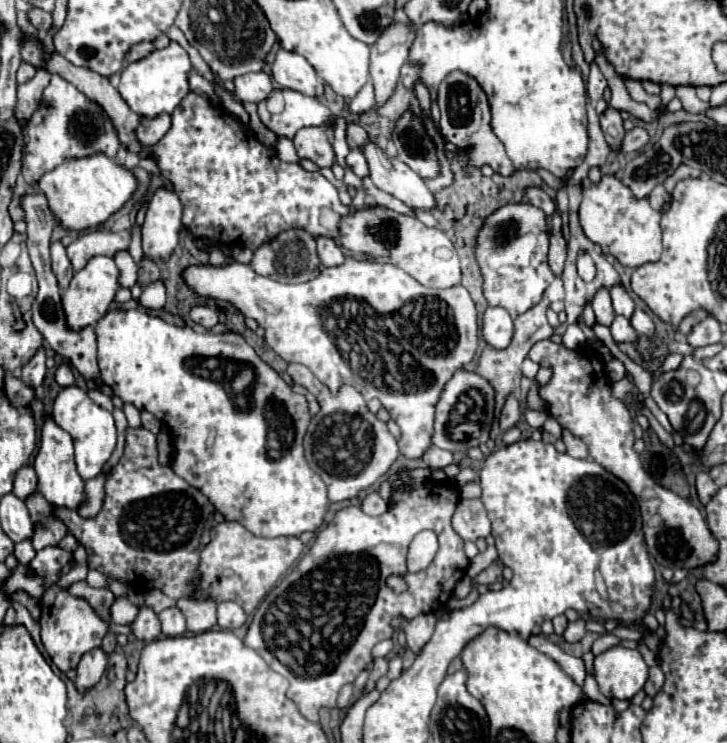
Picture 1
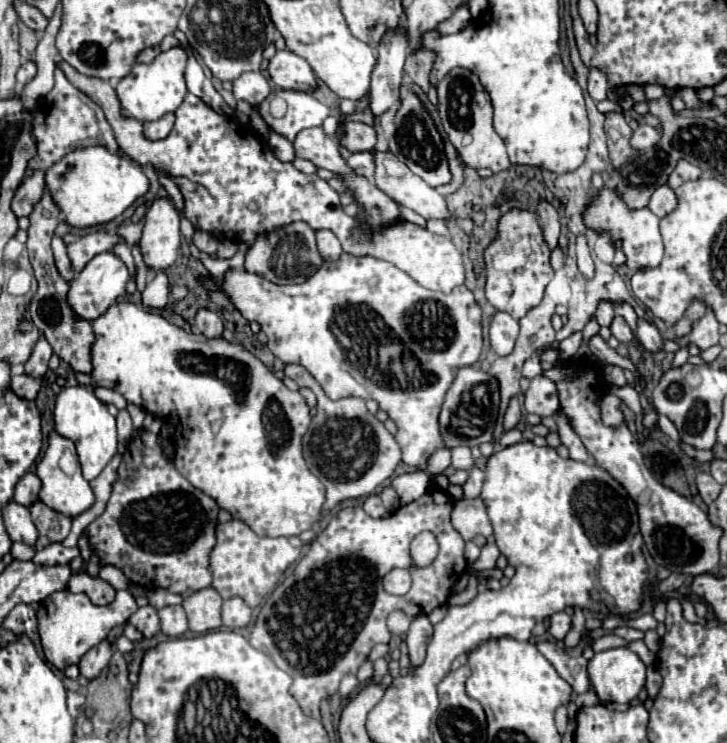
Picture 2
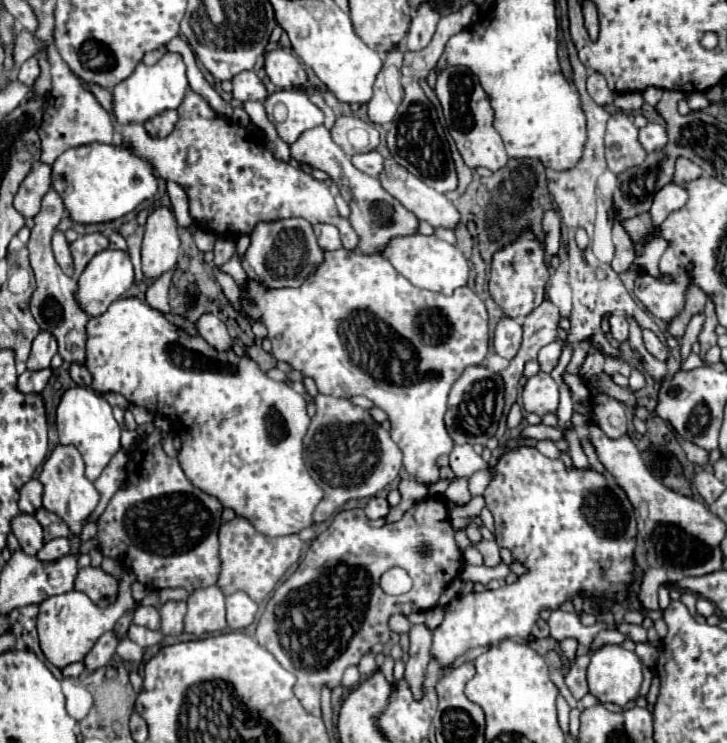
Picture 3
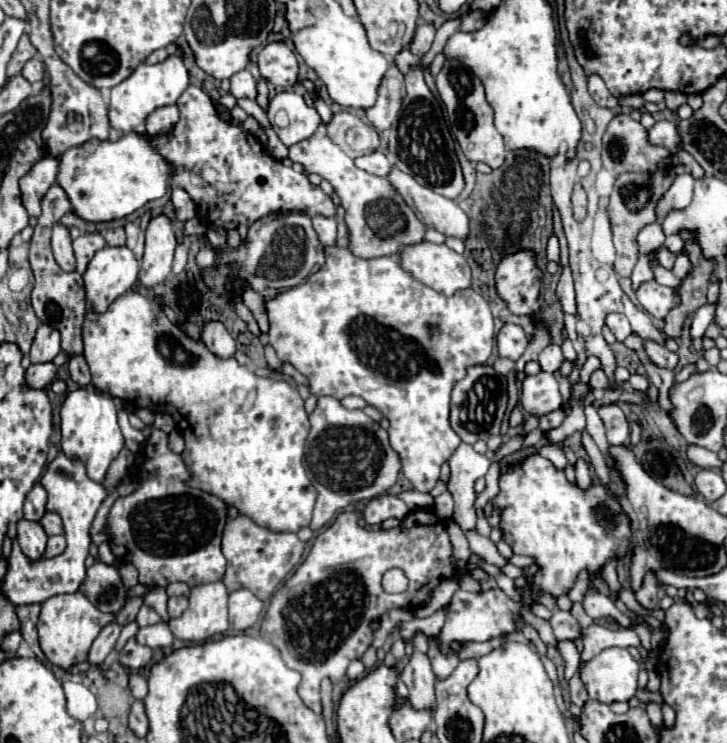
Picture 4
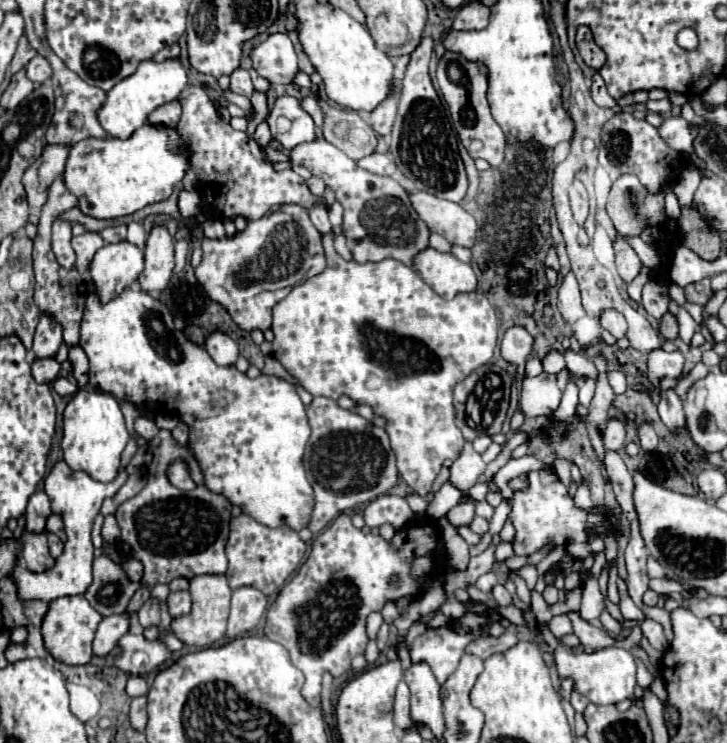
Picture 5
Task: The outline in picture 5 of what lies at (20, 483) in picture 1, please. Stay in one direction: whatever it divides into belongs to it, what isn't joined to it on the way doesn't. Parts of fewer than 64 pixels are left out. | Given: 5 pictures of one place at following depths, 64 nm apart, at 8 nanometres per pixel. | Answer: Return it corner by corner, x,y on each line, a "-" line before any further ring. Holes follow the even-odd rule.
36,490
26,506
26,528
30,532
44,532
46,518
52,514
50,500
44,494
44,490

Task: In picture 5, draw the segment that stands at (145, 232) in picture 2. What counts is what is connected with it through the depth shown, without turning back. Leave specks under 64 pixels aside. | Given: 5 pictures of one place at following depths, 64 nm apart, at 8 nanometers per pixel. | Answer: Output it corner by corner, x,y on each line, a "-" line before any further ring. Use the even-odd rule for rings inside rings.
154,226
144,250
144,270
138,278
144,292
162,292
174,270
174,236
166,226

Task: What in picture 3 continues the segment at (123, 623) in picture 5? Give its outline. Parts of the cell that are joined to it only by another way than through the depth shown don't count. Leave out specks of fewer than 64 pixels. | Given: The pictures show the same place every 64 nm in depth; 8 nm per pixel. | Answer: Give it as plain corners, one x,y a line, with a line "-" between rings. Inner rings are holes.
106,632
104,636
100,636
100,640
92,646
92,650
84,658
86,670
94,672
94,670
106,666
116,652
116,644
118,644
118,638
112,632

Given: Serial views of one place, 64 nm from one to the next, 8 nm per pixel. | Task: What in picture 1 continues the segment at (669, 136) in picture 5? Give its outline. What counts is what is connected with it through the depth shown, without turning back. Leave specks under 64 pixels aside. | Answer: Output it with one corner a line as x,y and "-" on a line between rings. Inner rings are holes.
636,126
636,128
632,128
630,132
624,134
622,144
620,144
620,150
622,150
622,152
636,152
636,150
642,150
642,148
648,144
648,140
650,140
648,132
646,132
644,128

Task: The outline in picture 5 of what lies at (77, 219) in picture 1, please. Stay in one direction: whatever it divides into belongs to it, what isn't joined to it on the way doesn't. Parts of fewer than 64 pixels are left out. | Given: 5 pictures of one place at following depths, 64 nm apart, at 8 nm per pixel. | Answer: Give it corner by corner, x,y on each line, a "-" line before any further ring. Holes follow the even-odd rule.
146,124
138,128
130,138
120,140
120,138
88,138
82,140
80,144
74,144
70,148
68,160
66,160
66,170
64,170
64,184
66,188
76,196
78,208
92,218
120,218
134,214
136,210
166,200
172,194
172,188
184,178
184,172
188,170
188,148
184,146
182,138
176,134
172,128
154,128
152,124

